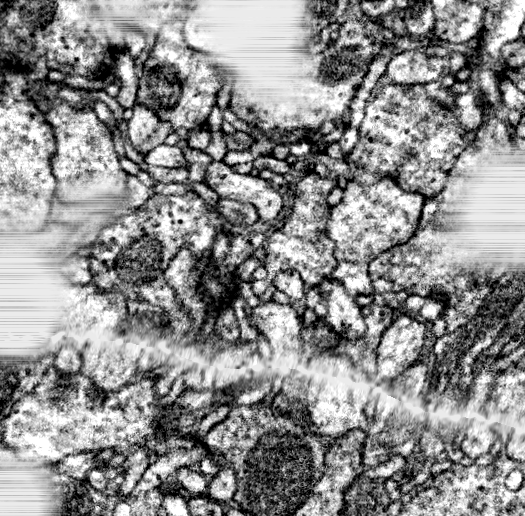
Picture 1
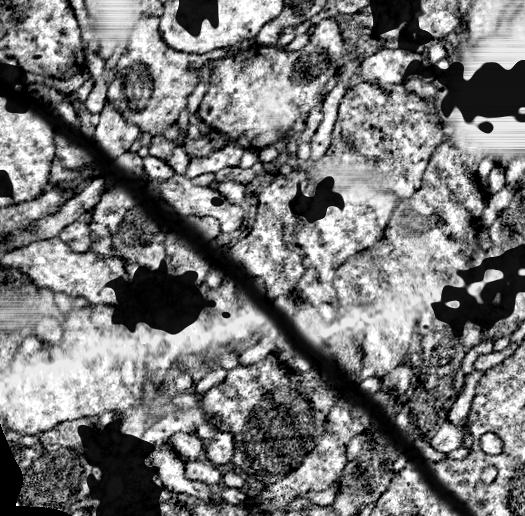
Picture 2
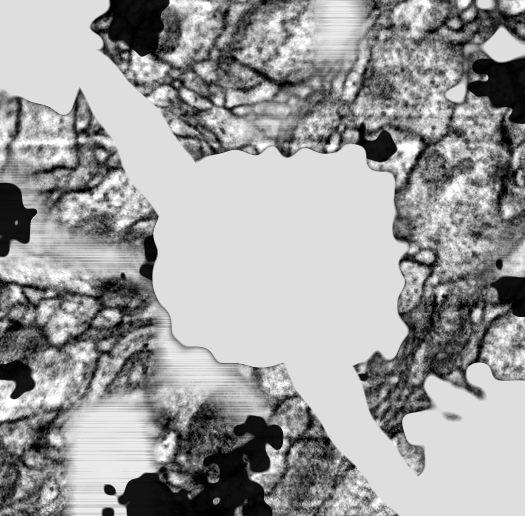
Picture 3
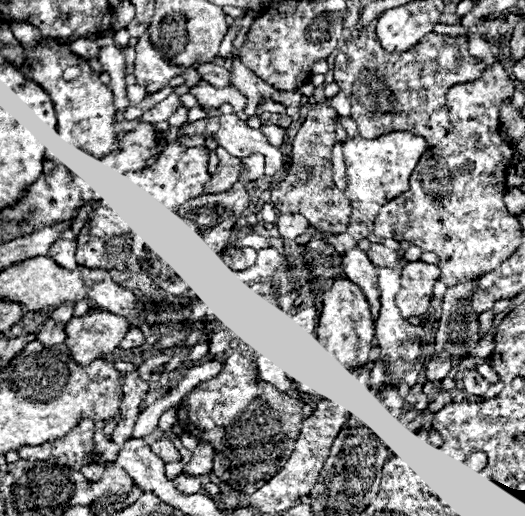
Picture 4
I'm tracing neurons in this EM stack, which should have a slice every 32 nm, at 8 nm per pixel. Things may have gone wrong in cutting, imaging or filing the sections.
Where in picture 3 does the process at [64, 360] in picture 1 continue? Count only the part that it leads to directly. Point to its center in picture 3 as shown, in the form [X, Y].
[23, 314]

